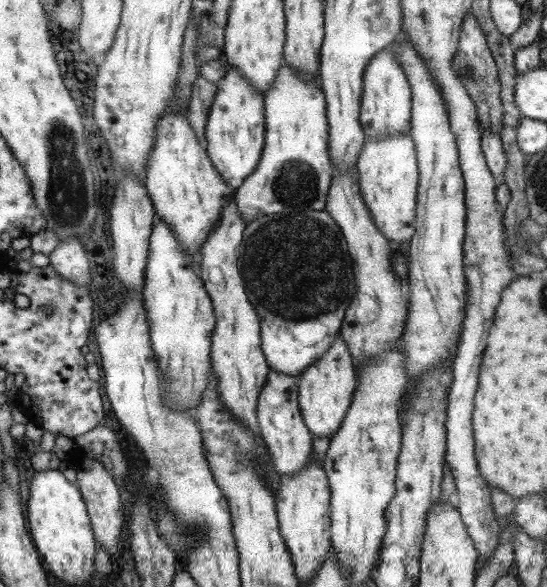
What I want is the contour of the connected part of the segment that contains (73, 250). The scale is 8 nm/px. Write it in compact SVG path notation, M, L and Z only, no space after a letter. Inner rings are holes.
M68 238L62 240L59 246L49 255L50 263L55 270L67 280L89 288L91 277L86 250L80 239Z

